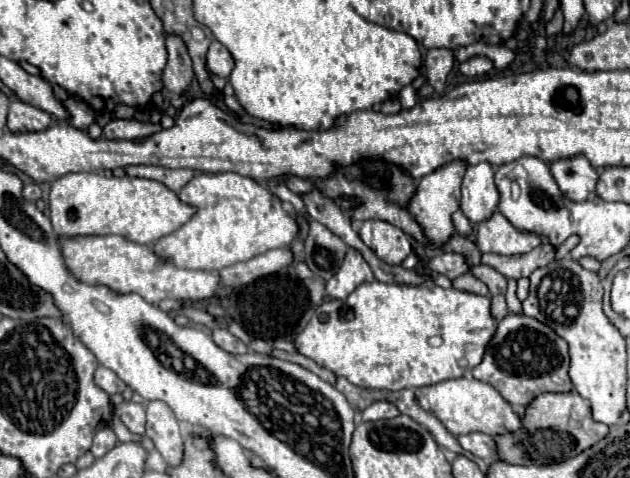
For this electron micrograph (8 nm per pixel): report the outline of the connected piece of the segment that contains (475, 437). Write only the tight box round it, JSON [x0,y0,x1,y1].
[459,432,497,458]

